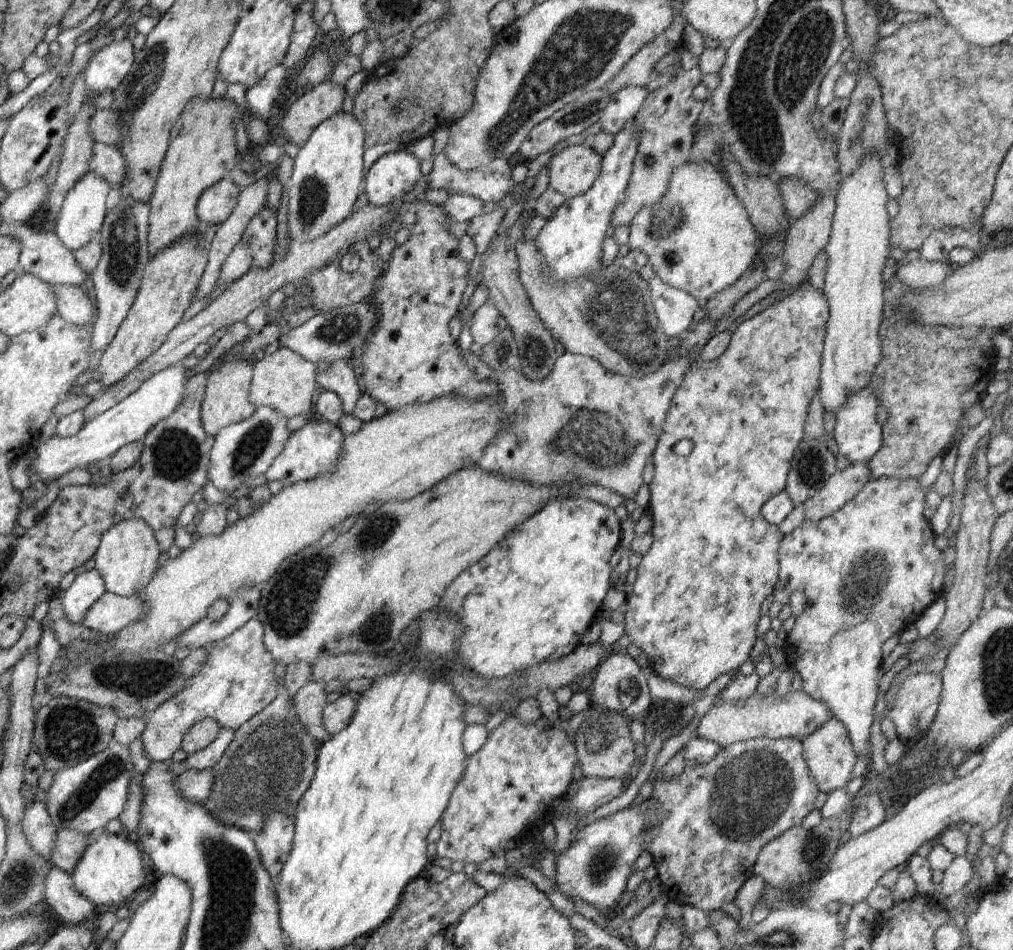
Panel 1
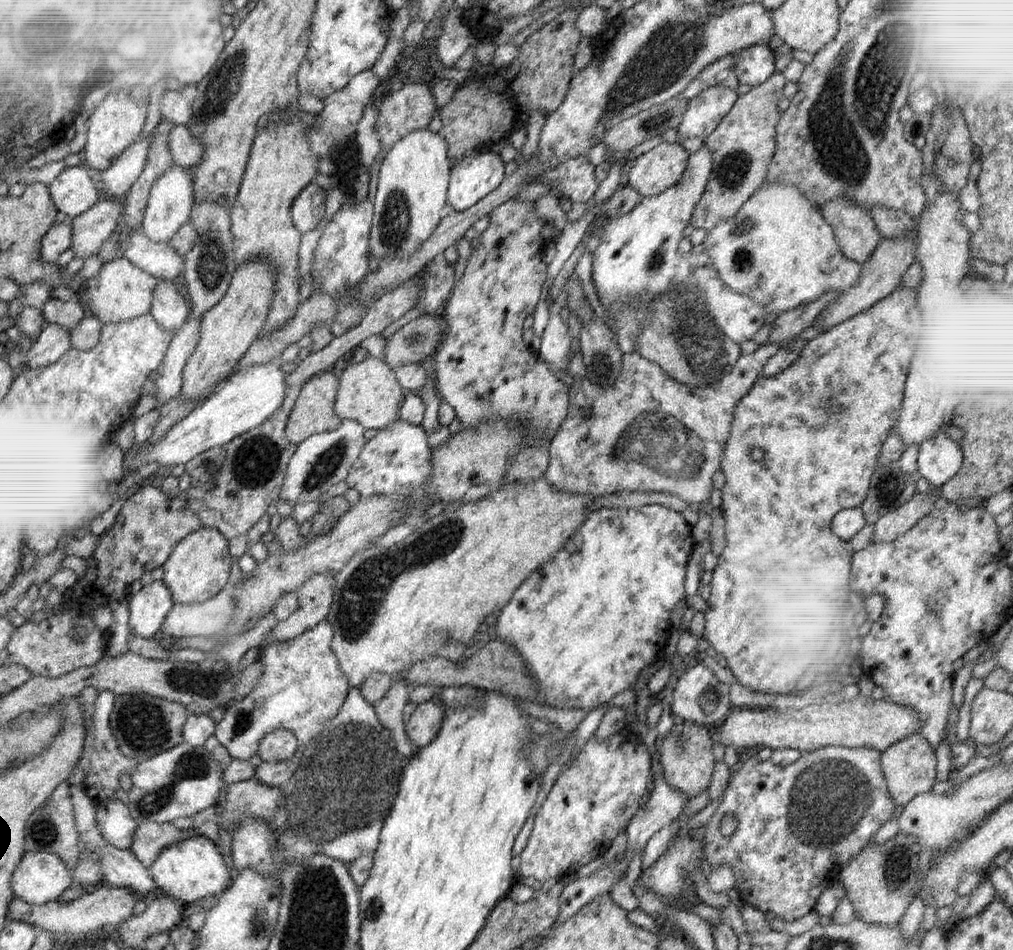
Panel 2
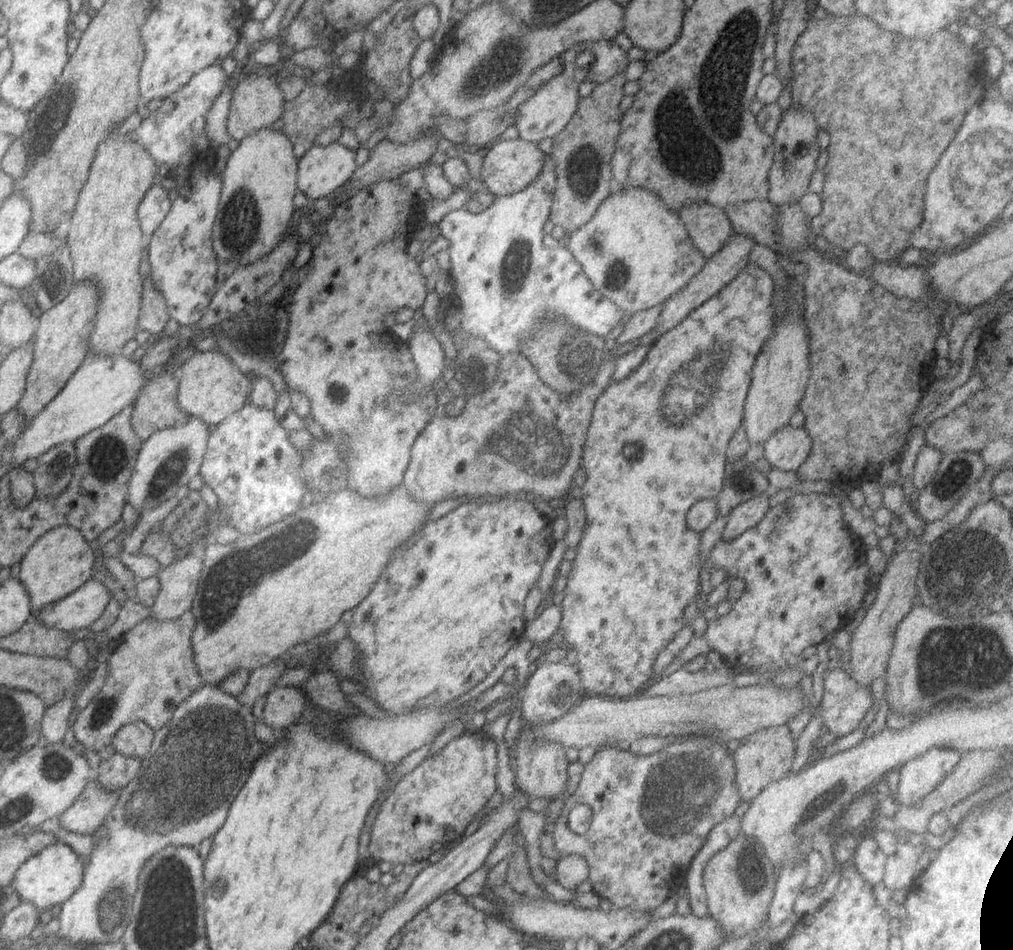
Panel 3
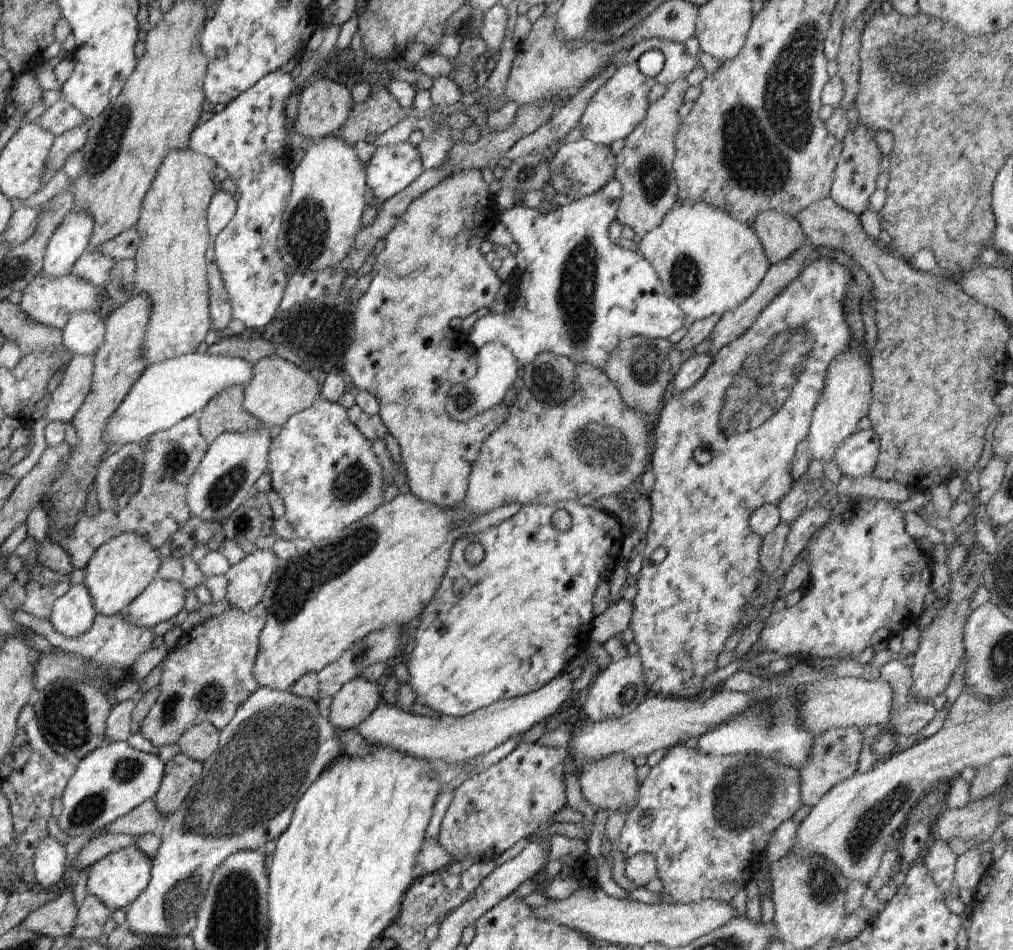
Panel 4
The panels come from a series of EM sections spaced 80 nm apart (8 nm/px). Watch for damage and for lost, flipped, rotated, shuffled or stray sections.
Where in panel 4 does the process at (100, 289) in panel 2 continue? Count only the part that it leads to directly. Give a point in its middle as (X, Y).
(49, 302)

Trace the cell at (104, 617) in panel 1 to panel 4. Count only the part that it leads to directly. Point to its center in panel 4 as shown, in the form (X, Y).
(162, 600)

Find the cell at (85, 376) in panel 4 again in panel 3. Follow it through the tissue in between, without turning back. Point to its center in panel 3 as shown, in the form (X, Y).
(7, 393)

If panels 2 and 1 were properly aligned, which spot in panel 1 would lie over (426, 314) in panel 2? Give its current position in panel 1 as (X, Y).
(341, 304)

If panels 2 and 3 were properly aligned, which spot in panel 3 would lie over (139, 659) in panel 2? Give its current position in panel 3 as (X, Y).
(0, 655)

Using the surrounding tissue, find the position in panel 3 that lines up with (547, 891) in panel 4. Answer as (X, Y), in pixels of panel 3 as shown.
(479, 891)

